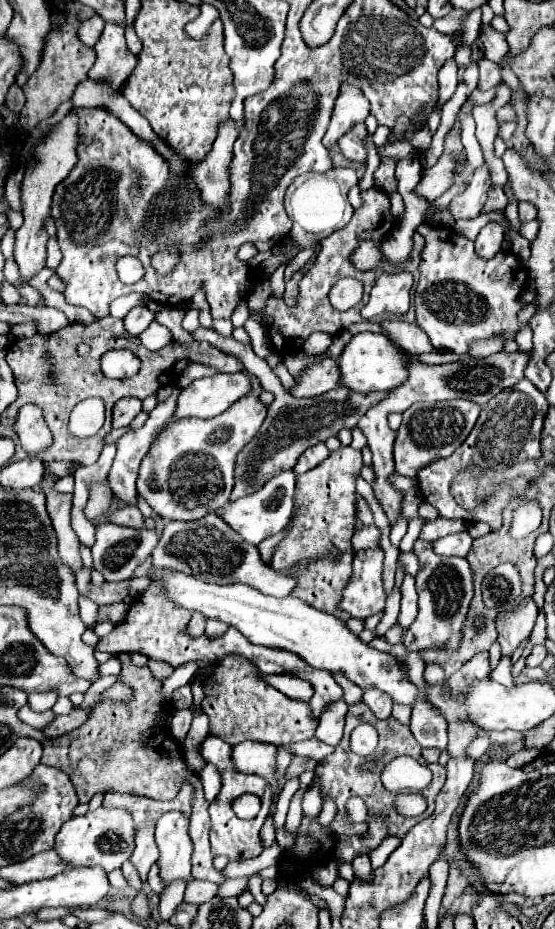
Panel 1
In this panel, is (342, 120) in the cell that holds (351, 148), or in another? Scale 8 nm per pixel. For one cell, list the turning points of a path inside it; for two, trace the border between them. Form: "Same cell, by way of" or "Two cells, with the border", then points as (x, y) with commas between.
Two cells, with the border (337, 146), (339, 144), (339, 139), (342, 138), (342, 136), (345, 136), (349, 131), (351, 131), (352, 126), (354, 124), (364, 123)

